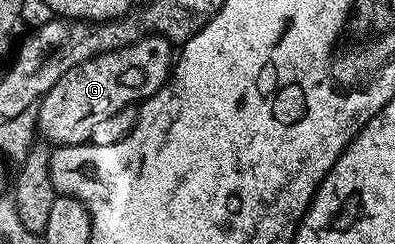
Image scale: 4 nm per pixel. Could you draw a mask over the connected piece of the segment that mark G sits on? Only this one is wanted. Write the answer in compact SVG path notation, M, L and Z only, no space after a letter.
M155 35L144 36L134 44L79 62L79 66L67 70L67 74L63 74L37 104L38 133L42 137L45 135L53 146L88 142L91 129L99 121L115 114L115 110L123 110L155 95L169 79L174 60L170 41Z

